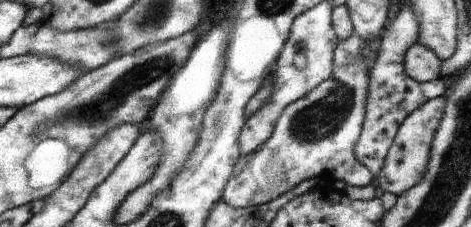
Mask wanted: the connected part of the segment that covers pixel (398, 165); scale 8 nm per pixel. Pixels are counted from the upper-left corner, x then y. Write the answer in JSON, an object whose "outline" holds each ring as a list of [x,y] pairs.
{"outline":[[[437,97],[422,104],[416,108],[398,128],[398,134],[395,135],[384,165],[380,168],[377,175],[377,184],[395,196],[414,187],[421,179],[423,170],[427,168],[430,159],[430,148],[433,137],[441,124],[443,118],[446,100],[443,97]]]}

